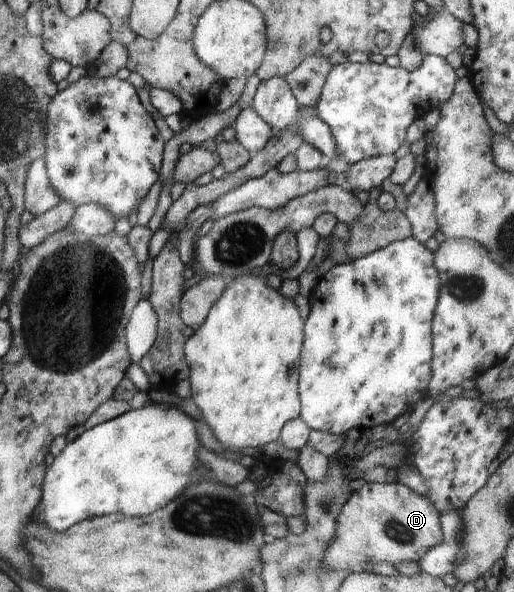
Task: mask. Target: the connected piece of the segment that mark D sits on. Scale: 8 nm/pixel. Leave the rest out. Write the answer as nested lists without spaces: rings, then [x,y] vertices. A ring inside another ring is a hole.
[[[367,481],[352,492],[347,504],[336,518],[337,537],[325,556],[329,569],[368,572],[373,564],[390,562],[401,564],[405,560],[419,562],[428,550],[444,540],[441,512],[424,496],[401,483]]]

